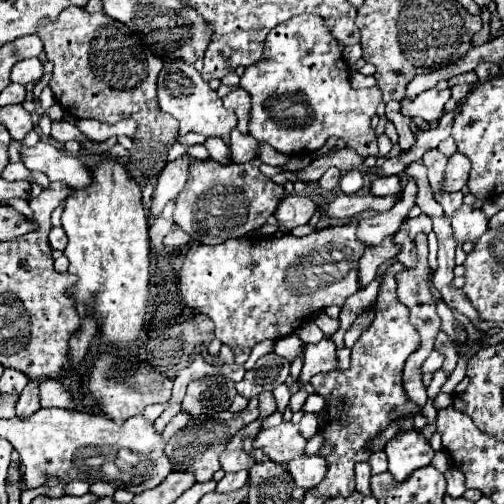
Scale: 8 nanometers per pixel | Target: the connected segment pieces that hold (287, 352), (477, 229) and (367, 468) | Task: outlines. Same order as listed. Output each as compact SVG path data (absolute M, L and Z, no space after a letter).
M291 333L291 335L283 337L283 339L279 339L277 345L275 345L275 353L277 353L277 355L285 355L287 359L293 361L291 351L303 351L303 341L301 341L295 333Z
M461 205L451 219L453 223L453 239L457 243L477 243L479 237L487 231L485 215L473 205Z
M359 461L355 465L355 475L357 475L357 491L371 493L371 489L369 489L369 479L371 479L371 465L369 465L369 461Z

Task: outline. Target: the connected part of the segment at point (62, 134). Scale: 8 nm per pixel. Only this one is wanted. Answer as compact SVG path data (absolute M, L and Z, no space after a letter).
M61 119L61 121L53 121L51 137L57 139L57 141L61 141L61 143L67 143L67 141L71 141L71 139L81 141L81 131L79 131L73 123Z

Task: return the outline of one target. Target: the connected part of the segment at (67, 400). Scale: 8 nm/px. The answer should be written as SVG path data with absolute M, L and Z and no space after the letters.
M39 381L39 399L41 399L41 407L63 407L63 409L73 409L75 403L69 395L69 391L65 389L65 385L61 381Z

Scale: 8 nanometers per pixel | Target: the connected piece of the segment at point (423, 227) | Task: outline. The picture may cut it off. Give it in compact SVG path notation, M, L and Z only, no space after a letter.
M419 215L419 217L411 217L411 219L407 219L405 221L405 225L407 225L407 231L409 231L409 237L411 239L415 239L417 237L417 233L431 233L431 221L429 221L429 217L427 215Z

